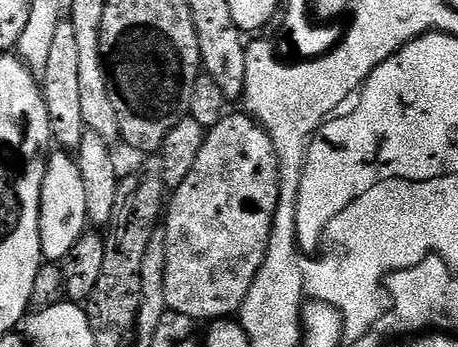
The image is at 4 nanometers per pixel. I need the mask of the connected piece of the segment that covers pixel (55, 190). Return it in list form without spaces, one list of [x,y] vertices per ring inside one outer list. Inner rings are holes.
[[[57,150],[50,155],[43,174],[43,190],[39,206],[39,238],[41,255],[46,261],[60,262],[79,242],[87,230],[87,190],[83,187],[83,174],[79,174],[76,159],[68,151]]]

